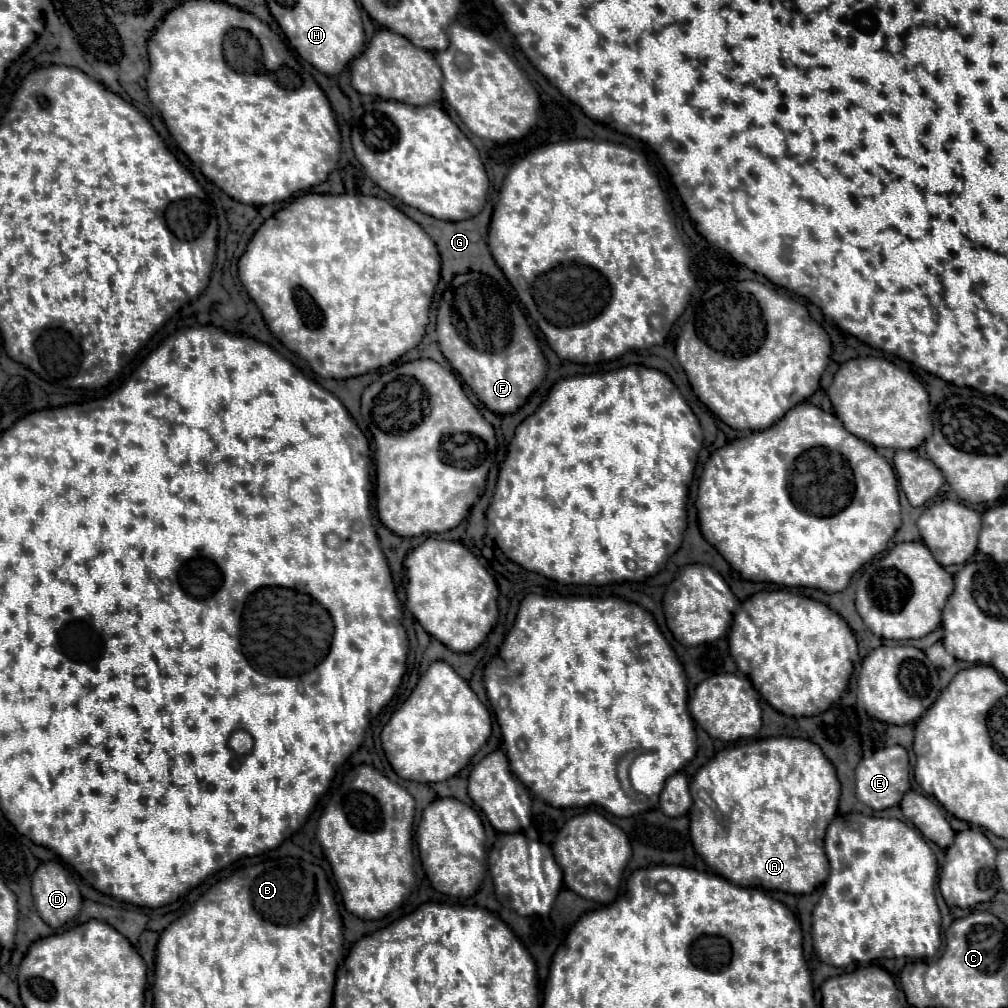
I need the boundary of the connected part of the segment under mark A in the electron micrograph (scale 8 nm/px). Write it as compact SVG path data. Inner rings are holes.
M777 736L725 748L717 752L709 764L701 766L691 780L693 808L689 832L693 848L719 876L739 886L809 894L829 876L829 864L823 852L823 836L825 828L837 814L839 790L841 788L833 764L811 740ZM703 792L711 796L711 800L717 804L717 810L711 810L703 802Z

